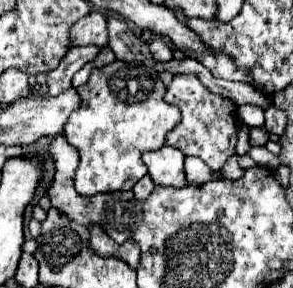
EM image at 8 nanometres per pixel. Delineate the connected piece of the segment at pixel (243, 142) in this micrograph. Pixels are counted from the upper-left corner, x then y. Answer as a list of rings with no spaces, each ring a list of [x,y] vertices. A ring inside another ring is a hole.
[[[239,124],[236,154],[238,156],[246,155],[250,148],[251,145],[249,144],[249,129],[245,124]]]

